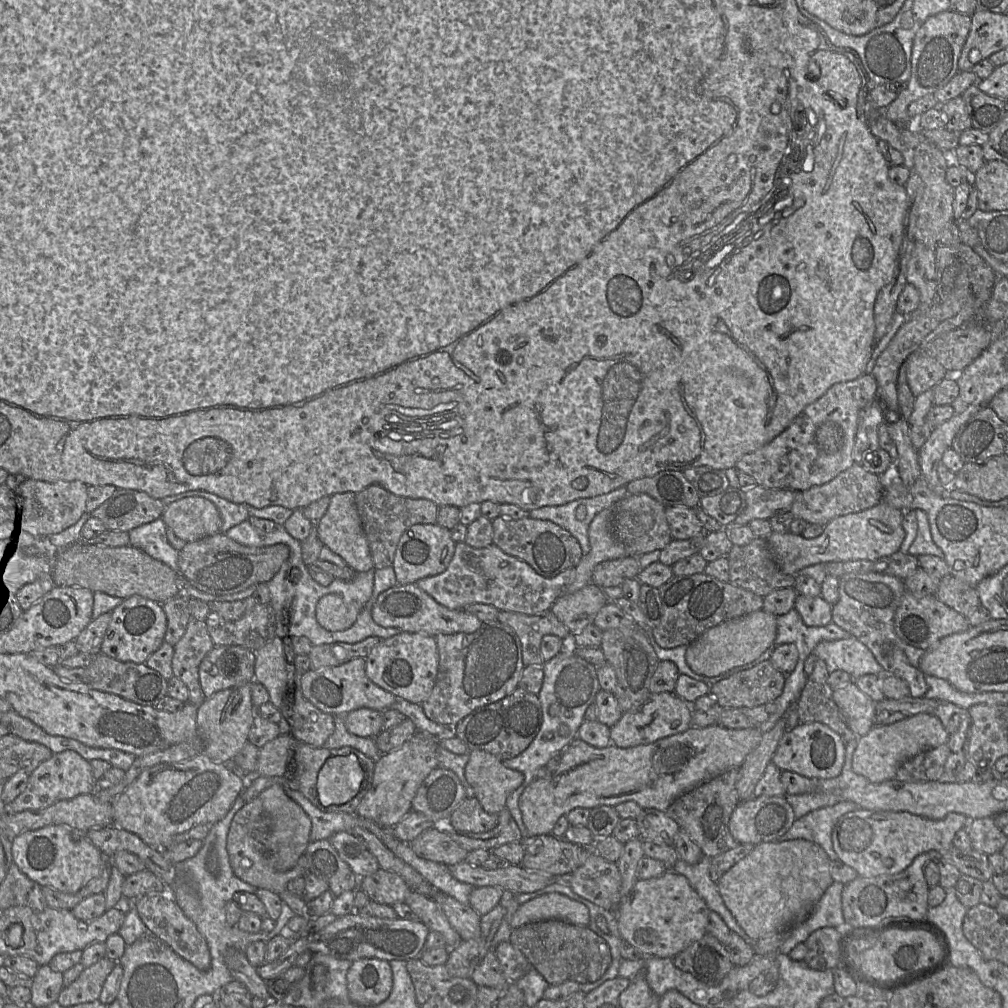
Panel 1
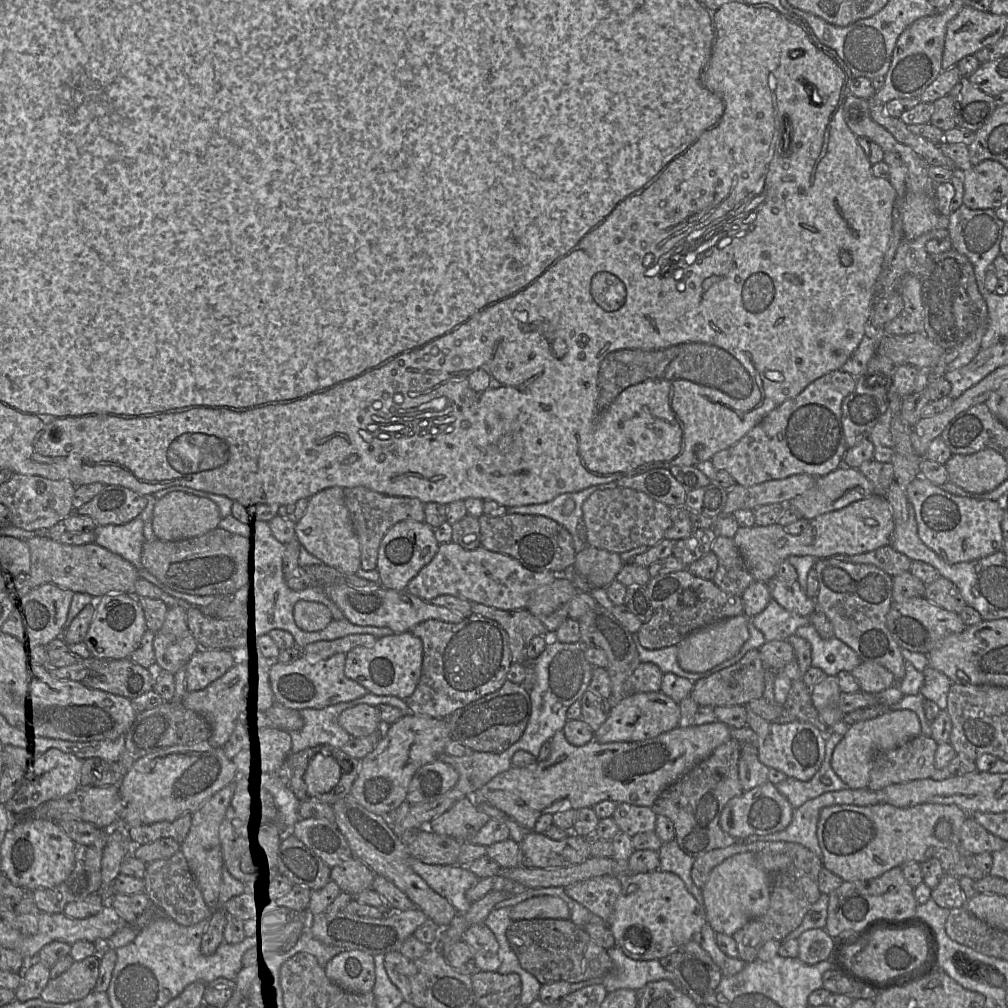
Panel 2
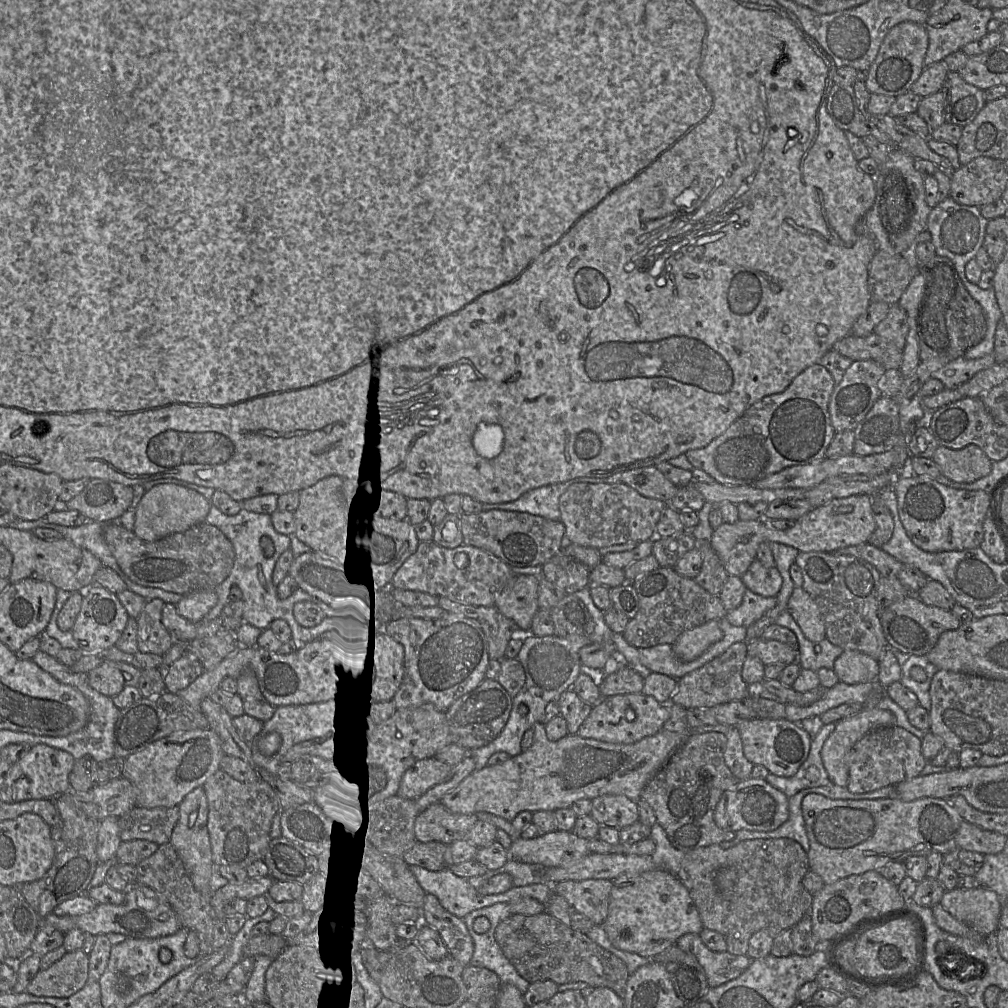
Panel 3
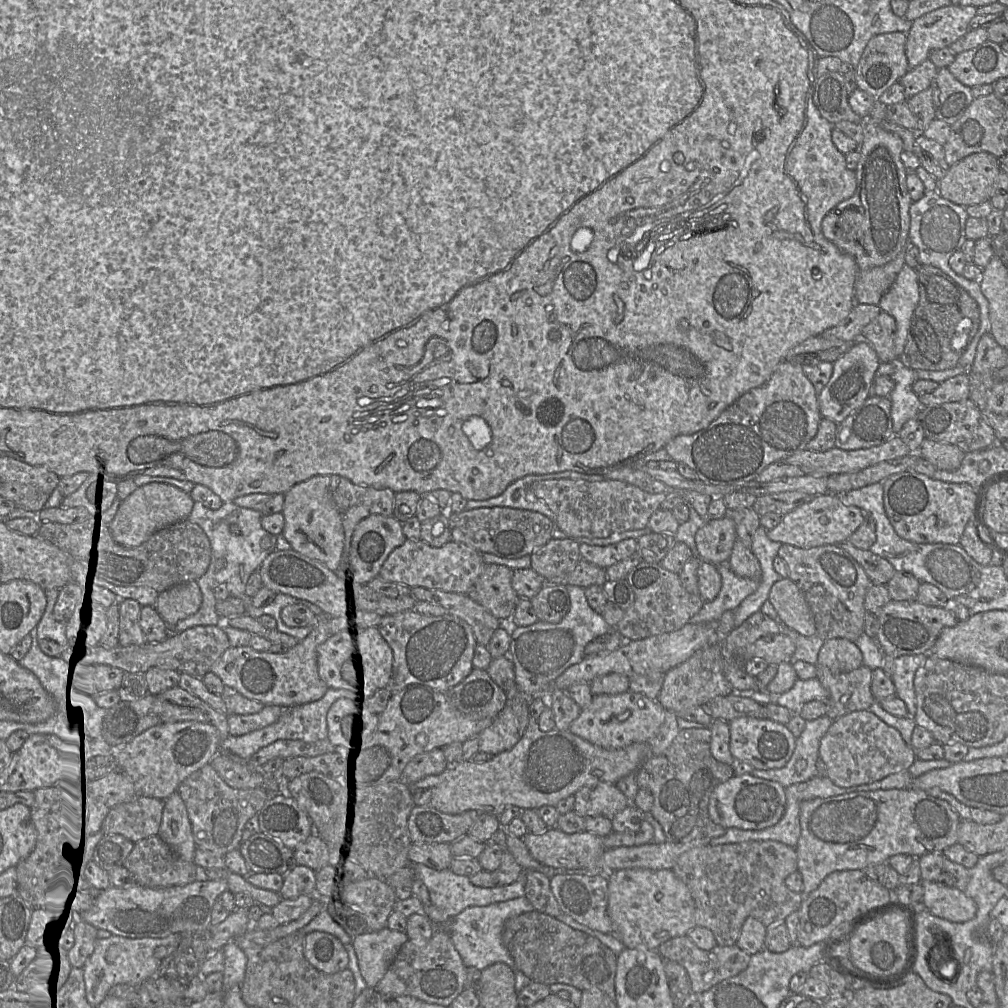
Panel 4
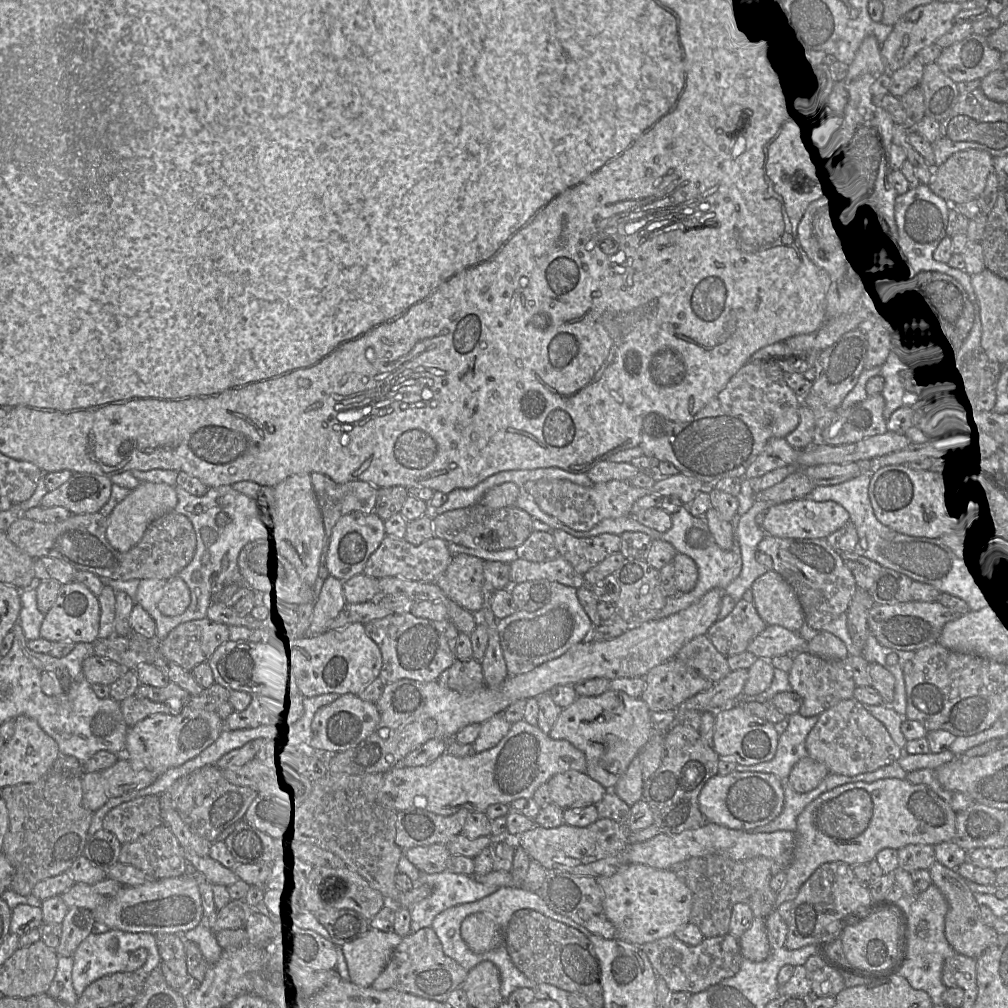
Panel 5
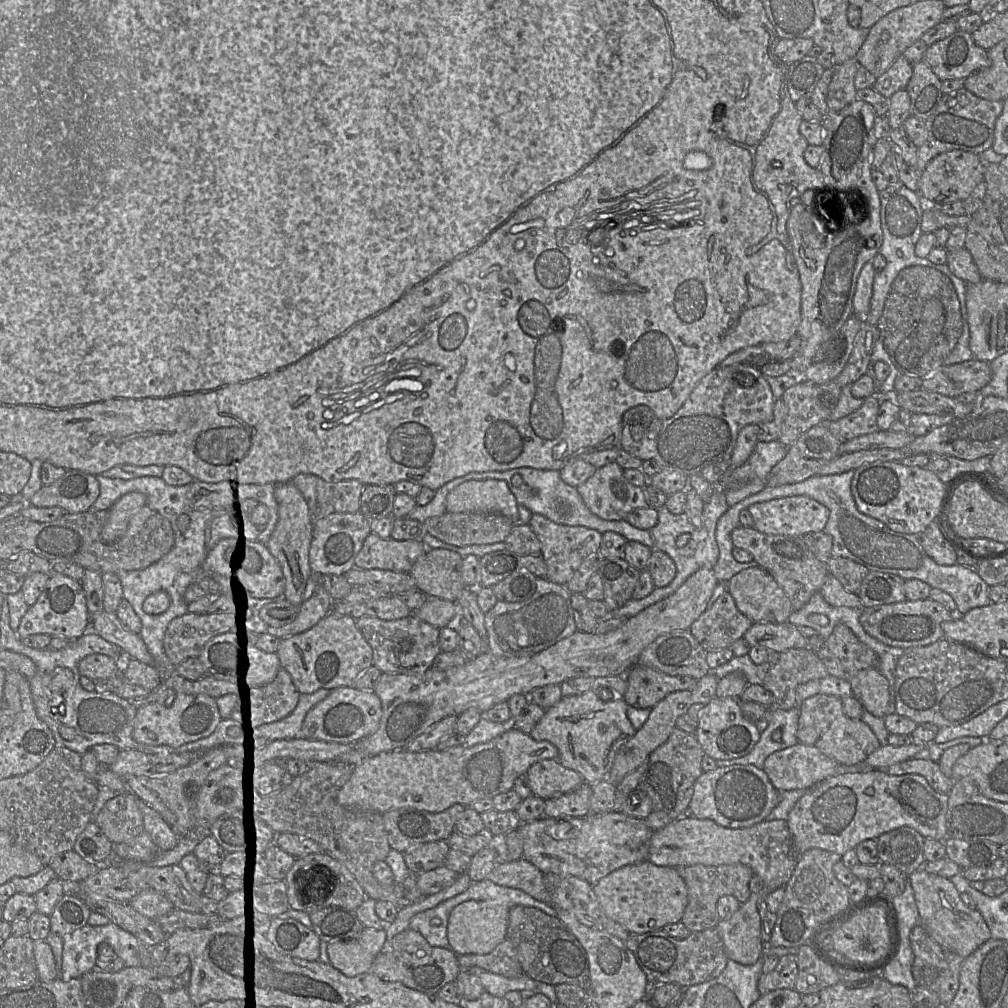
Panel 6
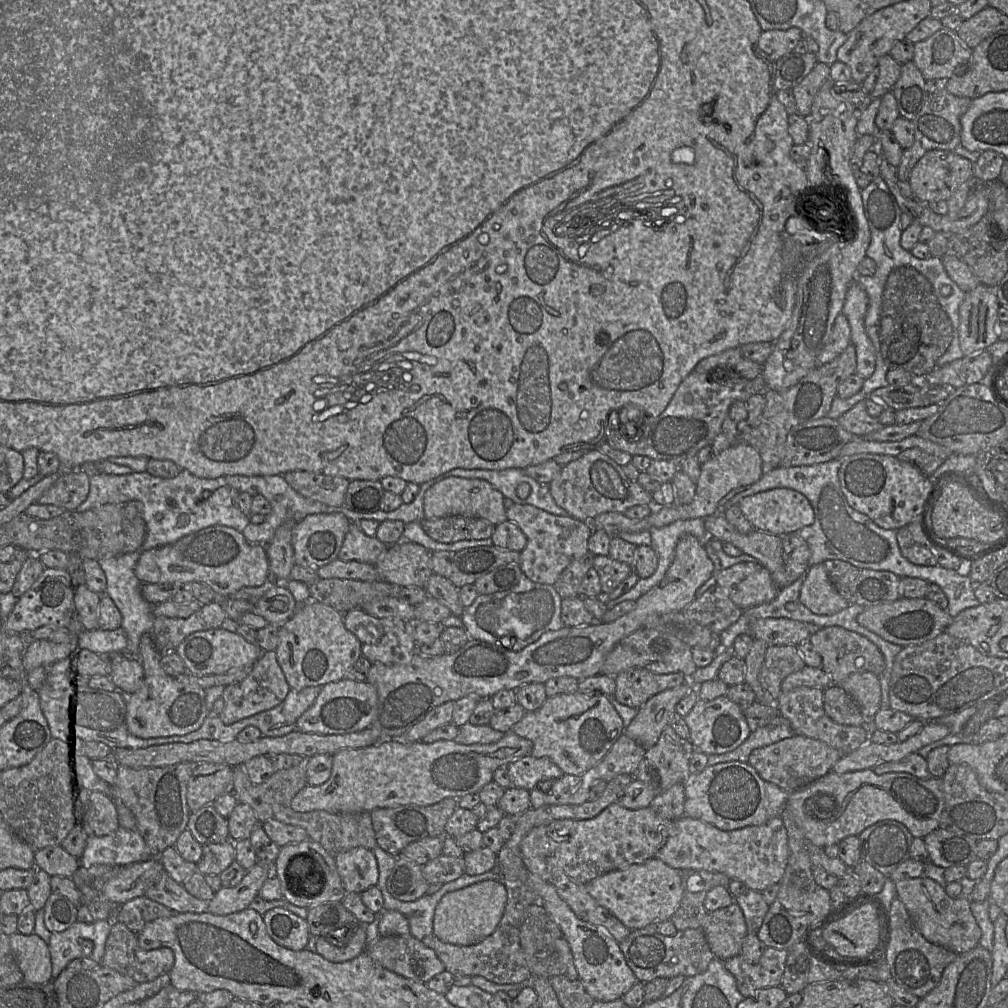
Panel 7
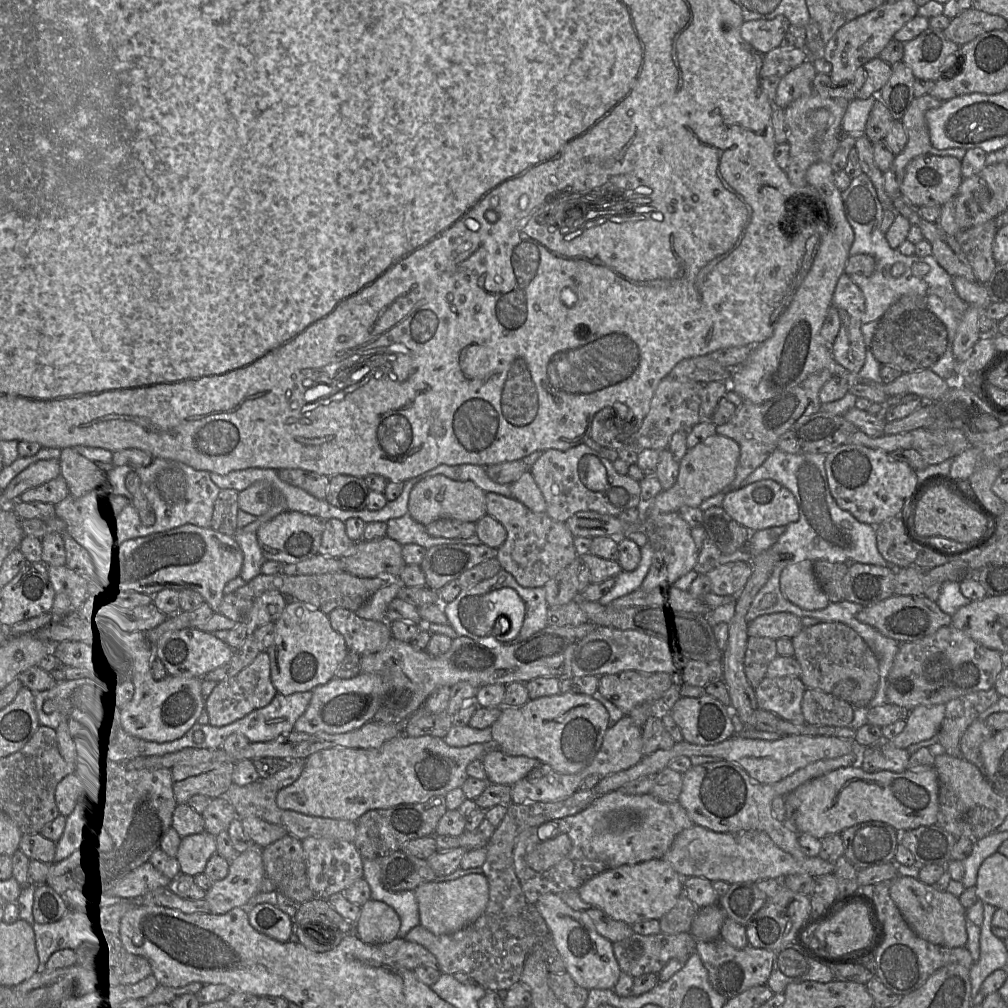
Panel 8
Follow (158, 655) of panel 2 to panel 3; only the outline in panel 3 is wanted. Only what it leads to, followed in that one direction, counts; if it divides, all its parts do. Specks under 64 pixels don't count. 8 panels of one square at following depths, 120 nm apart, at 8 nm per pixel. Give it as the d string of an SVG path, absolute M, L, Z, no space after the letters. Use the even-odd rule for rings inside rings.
M161 599L148 600L137 617L137 644L140 652L163 656L174 644L175 639L161 621L164 605Z

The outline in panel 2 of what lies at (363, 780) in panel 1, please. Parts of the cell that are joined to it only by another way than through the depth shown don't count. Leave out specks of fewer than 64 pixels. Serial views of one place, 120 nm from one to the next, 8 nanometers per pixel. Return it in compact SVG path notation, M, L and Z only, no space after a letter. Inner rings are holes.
M318 754L308 764L304 781L309 795L329 793L342 775L339 762L333 757Z

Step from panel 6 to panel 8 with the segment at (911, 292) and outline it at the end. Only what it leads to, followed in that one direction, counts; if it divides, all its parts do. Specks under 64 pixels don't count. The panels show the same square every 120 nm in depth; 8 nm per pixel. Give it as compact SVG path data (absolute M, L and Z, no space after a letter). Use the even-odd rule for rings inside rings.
M912 309L896 317L882 317L870 347L880 364L911 373L930 369L945 353L947 342L947 329L940 318L928 309Z

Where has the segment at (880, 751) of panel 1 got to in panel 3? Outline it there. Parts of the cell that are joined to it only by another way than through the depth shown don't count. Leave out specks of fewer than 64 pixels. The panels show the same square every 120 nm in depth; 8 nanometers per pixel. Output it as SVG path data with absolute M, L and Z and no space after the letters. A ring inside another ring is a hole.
M865 709L840 720L821 749L823 765L834 785L846 787L849 781L847 753L854 744L872 730L897 726L896 717L887 710Z

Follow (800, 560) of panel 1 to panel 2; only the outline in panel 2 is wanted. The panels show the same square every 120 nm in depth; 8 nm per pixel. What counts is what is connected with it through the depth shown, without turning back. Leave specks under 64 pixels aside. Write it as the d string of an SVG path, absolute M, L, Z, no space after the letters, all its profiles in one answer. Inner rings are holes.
M872 495L848 506L809 520L808 528L799 535L787 533L781 525L740 527L732 538L747 570L756 582L775 578L776 568L790 556L829 558L835 554L862 554L887 546L895 530L892 508L883 496Z

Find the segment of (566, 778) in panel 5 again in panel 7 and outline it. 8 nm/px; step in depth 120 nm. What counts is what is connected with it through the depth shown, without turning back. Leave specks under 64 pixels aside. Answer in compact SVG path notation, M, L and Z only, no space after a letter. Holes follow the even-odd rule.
M526 756L517 759L505 770L513 786L525 790L532 790L541 781L552 781L564 775L564 772L548 758Z

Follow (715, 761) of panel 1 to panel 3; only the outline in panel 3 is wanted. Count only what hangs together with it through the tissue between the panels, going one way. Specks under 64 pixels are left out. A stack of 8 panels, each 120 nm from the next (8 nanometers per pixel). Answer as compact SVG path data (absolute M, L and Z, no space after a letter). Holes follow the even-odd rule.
M541 722L535 723L533 730L533 743L528 749L512 756L502 764L487 765L482 769L475 770L457 787L444 795L440 803L457 814L489 812L512 821L522 811L555 811L570 808L577 800L592 800L603 795L623 795L637 801L641 798L646 784L691 734L691 730L687 733L676 733L662 729L658 733L633 744L615 744L584 738L577 733L569 733L559 740L552 741L546 734L545 724Z

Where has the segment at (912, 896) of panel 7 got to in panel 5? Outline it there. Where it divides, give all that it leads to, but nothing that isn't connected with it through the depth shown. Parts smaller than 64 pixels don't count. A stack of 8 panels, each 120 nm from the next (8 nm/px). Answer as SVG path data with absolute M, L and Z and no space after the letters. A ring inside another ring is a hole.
M934 862L928 869L932 883L935 885L948 904L945 915L945 937L957 954L969 957L979 957L999 936L995 930L981 921L979 905L973 893L967 886L967 880L959 875L955 869L948 868L938 862Z

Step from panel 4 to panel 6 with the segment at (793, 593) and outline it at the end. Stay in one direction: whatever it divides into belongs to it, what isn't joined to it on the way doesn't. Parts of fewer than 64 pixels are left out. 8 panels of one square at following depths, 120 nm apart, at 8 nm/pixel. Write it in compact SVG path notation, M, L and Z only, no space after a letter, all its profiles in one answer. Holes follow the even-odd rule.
M759 566L751 567L734 575L723 587L732 596L738 610L754 622L788 622L794 611L792 604L775 579Z

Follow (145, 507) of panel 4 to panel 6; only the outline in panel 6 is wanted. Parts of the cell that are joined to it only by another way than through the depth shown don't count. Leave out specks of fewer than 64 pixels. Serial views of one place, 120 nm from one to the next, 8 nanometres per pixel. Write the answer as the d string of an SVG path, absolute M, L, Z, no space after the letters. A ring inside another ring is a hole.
M130 492L121 496L109 509L101 531L106 543L117 541L127 530L131 517L146 506L147 497L141 492Z

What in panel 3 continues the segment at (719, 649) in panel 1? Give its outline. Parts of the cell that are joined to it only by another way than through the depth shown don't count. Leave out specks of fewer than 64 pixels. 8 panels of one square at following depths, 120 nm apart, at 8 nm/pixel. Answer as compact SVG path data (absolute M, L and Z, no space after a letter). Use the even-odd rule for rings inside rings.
M712 620L700 626L684 631L672 645L674 655L682 662L691 662L714 643L721 640L723 632L719 621Z

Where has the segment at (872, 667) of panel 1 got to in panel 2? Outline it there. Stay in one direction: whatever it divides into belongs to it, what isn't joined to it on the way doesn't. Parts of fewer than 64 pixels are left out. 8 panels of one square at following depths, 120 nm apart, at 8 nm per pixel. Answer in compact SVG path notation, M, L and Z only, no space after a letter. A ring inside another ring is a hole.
M811 625L799 627L796 636L809 643L812 667L821 669L828 676L837 676L842 671L851 672L862 662L847 644L834 636L821 638Z

